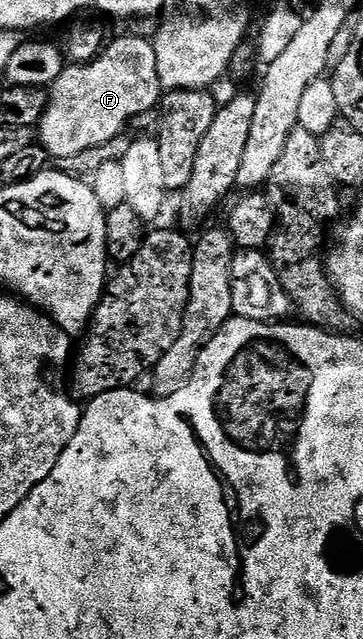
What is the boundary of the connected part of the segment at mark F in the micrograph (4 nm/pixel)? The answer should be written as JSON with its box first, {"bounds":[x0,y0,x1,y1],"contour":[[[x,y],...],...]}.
{"bounds":[38,37,162,158],"contour":[[[120,37],[109,44],[94,61],[72,63],[50,86],[48,106],[38,126],[38,141],[48,150],[49,158],[77,157],[108,145],[135,117],[159,106],[162,90],[158,77],[158,59],[151,40],[144,37]]]}

